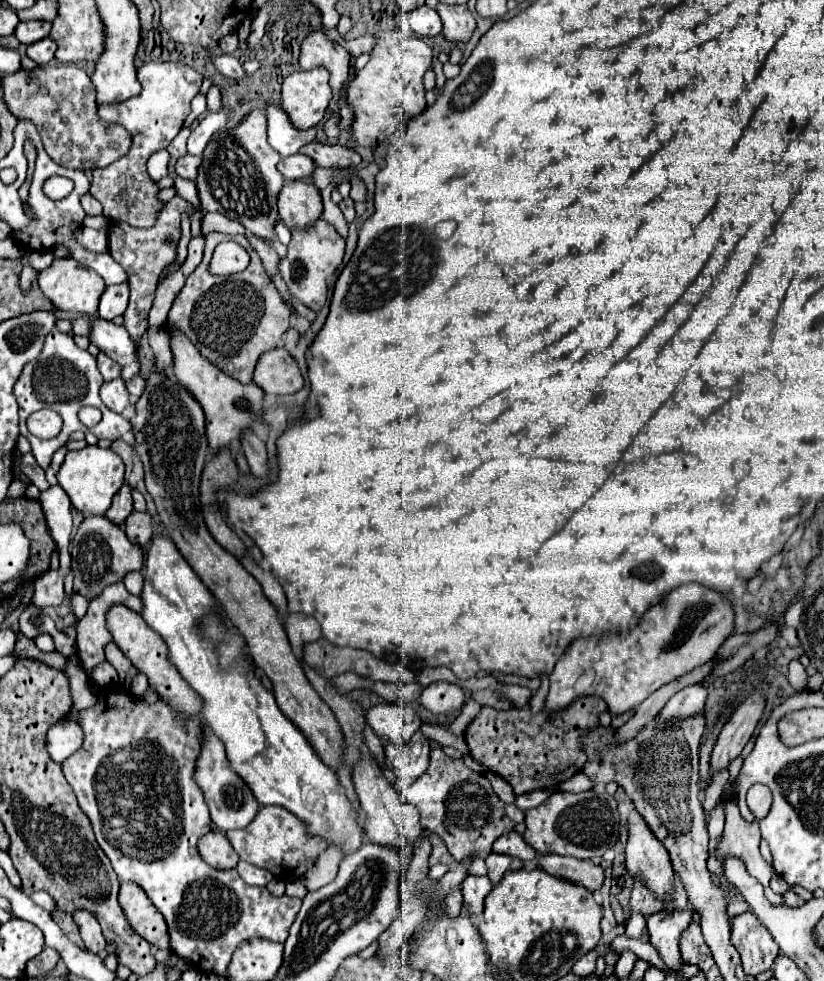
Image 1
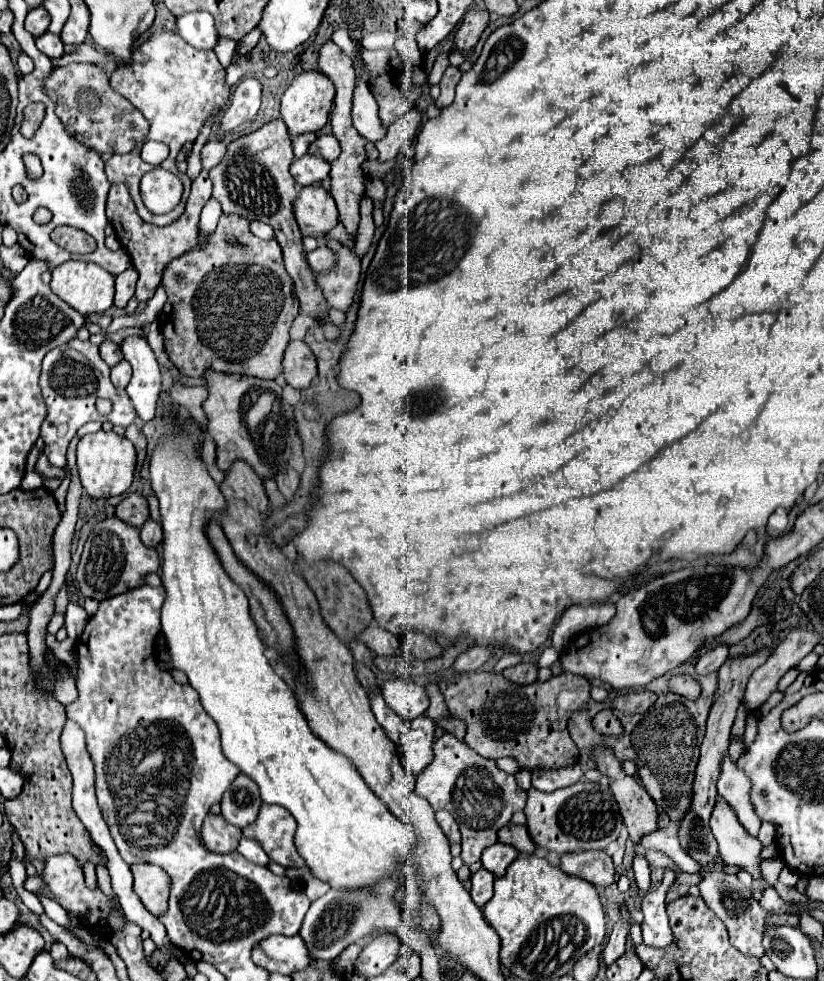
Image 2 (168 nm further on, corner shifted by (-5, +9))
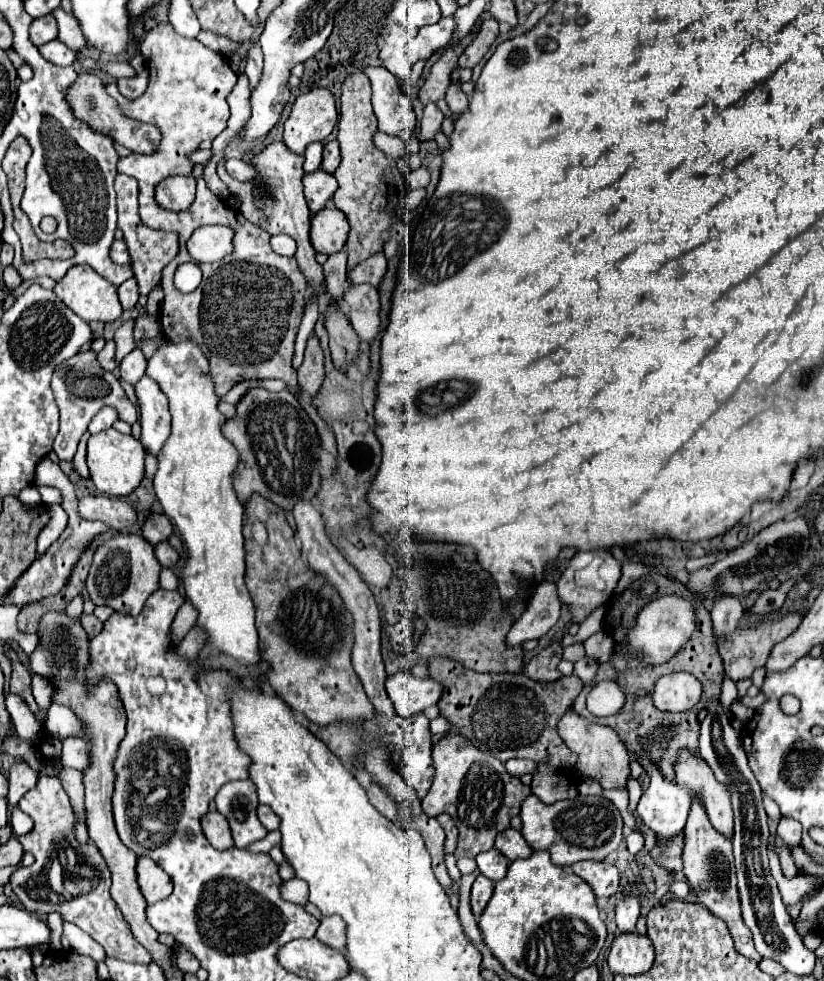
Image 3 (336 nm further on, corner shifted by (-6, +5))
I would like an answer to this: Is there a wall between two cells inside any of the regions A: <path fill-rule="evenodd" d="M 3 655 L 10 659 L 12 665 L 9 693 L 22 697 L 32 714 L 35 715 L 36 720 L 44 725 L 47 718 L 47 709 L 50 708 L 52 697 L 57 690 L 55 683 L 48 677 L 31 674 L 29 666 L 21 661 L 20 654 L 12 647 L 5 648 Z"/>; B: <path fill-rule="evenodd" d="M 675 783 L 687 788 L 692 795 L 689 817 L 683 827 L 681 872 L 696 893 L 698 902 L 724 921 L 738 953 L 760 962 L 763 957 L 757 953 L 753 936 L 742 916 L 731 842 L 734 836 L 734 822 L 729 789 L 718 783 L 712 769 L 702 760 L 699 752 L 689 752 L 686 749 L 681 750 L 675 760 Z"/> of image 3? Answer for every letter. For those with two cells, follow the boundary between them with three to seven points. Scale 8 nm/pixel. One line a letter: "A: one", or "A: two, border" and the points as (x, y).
A: two, border (31, 674), (30, 690), (33, 699), (46, 711)
B: two, border (692, 795), (698, 793), (702, 797), (702, 803), (709, 823), (715, 830), (730, 840)

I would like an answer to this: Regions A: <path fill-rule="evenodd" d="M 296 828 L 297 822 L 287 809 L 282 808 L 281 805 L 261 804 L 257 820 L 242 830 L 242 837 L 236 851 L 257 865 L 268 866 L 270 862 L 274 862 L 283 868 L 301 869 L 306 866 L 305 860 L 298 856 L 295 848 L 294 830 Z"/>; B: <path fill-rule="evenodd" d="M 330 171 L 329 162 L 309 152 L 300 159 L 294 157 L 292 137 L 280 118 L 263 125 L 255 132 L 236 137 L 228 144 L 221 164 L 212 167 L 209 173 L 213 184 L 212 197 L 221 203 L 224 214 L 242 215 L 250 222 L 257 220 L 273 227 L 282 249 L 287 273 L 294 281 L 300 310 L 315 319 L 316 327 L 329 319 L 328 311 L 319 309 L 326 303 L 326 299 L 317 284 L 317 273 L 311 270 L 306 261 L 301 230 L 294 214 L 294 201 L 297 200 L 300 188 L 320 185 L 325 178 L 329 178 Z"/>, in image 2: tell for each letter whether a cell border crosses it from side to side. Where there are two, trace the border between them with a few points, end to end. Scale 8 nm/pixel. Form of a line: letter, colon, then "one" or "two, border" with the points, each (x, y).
A: two, border (242, 836), (249, 836), (258, 840), (270, 861)
B: two, border (295, 158), (292, 161), (289, 172), (299, 188)

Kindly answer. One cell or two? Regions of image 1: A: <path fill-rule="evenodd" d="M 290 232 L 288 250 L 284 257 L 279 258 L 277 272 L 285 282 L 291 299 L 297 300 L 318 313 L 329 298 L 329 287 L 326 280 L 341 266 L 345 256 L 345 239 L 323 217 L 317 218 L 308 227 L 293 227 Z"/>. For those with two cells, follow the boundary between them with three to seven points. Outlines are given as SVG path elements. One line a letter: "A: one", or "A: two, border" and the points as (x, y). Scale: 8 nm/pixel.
A: one

